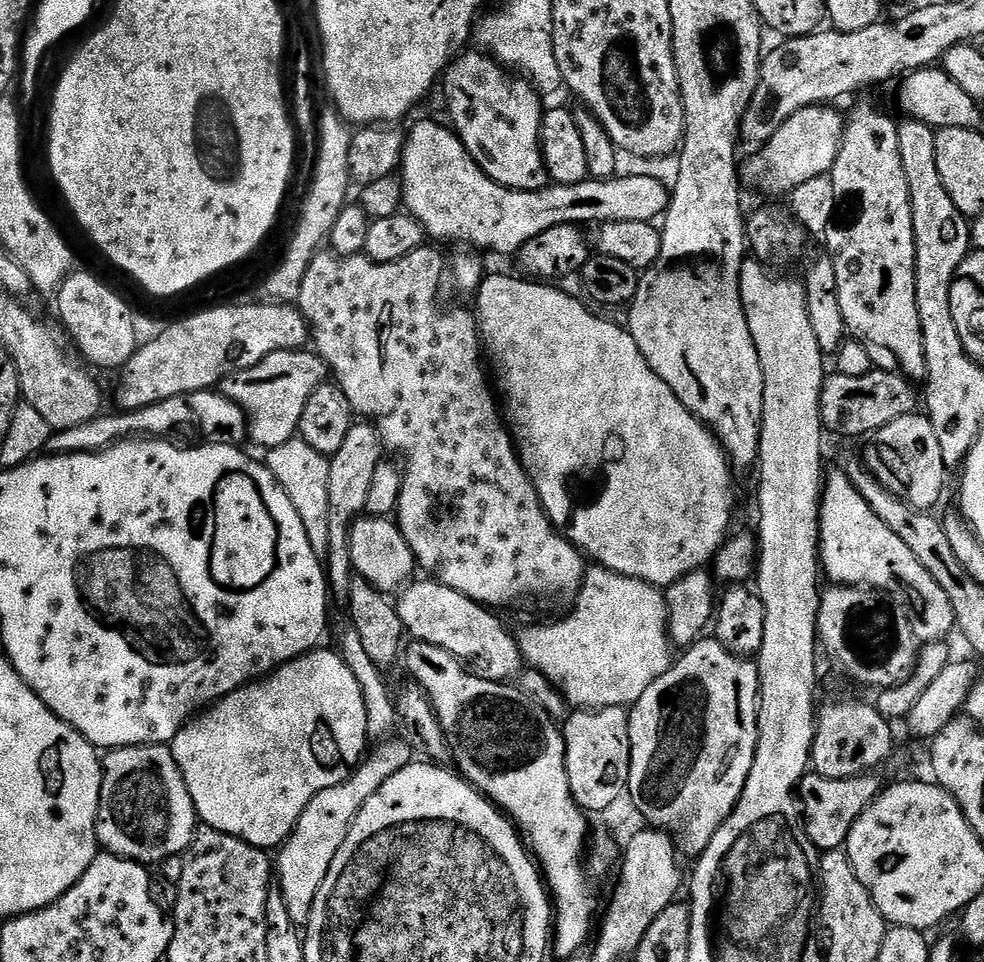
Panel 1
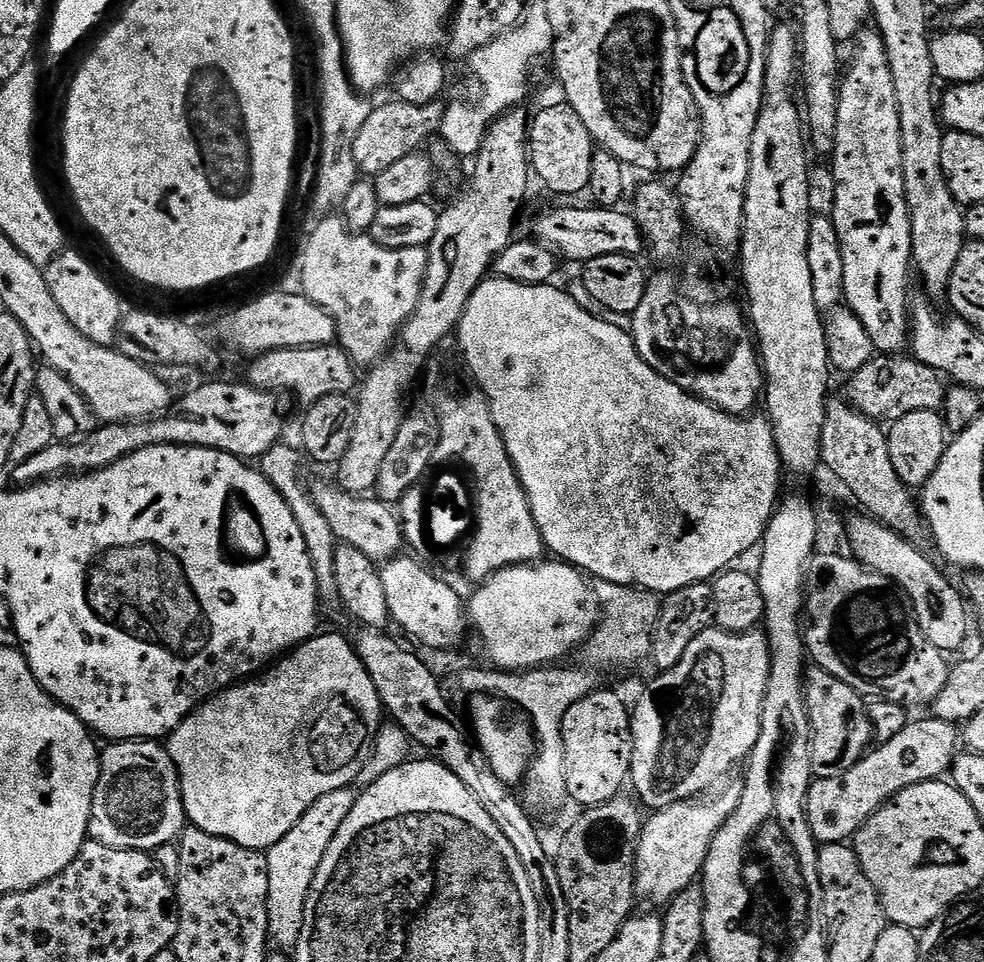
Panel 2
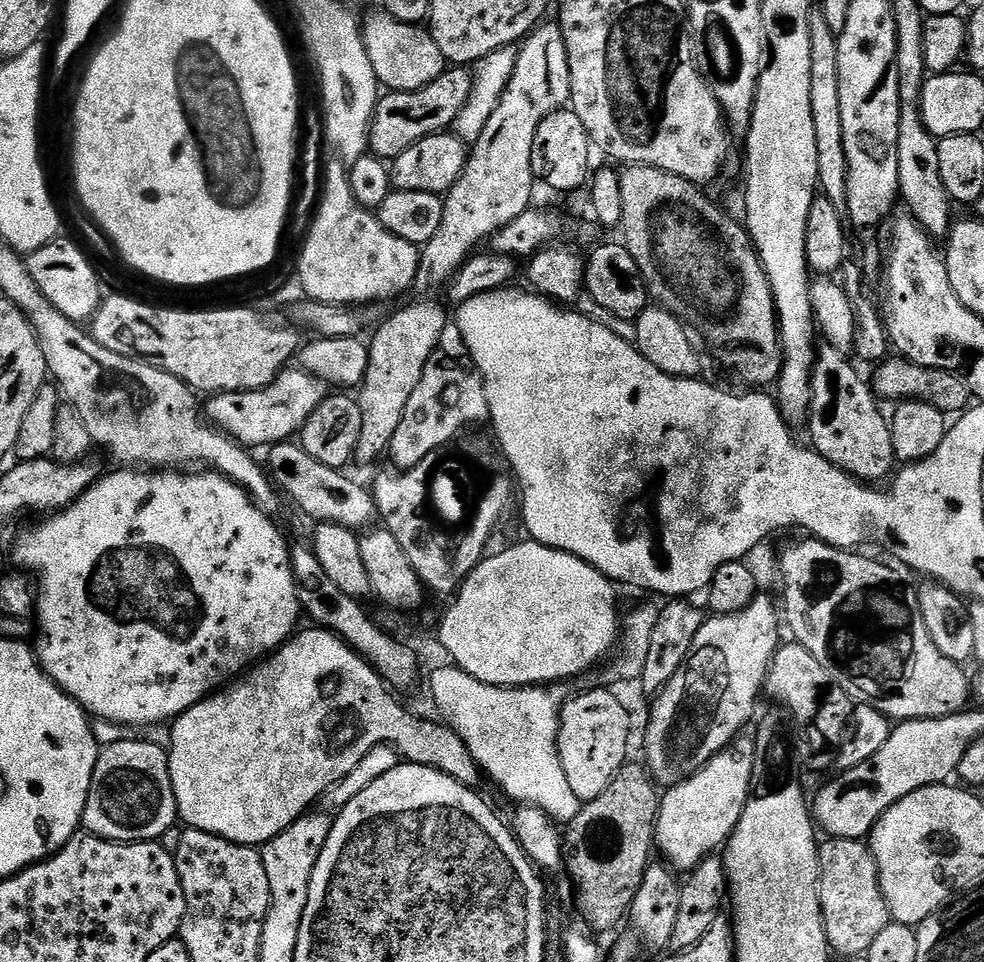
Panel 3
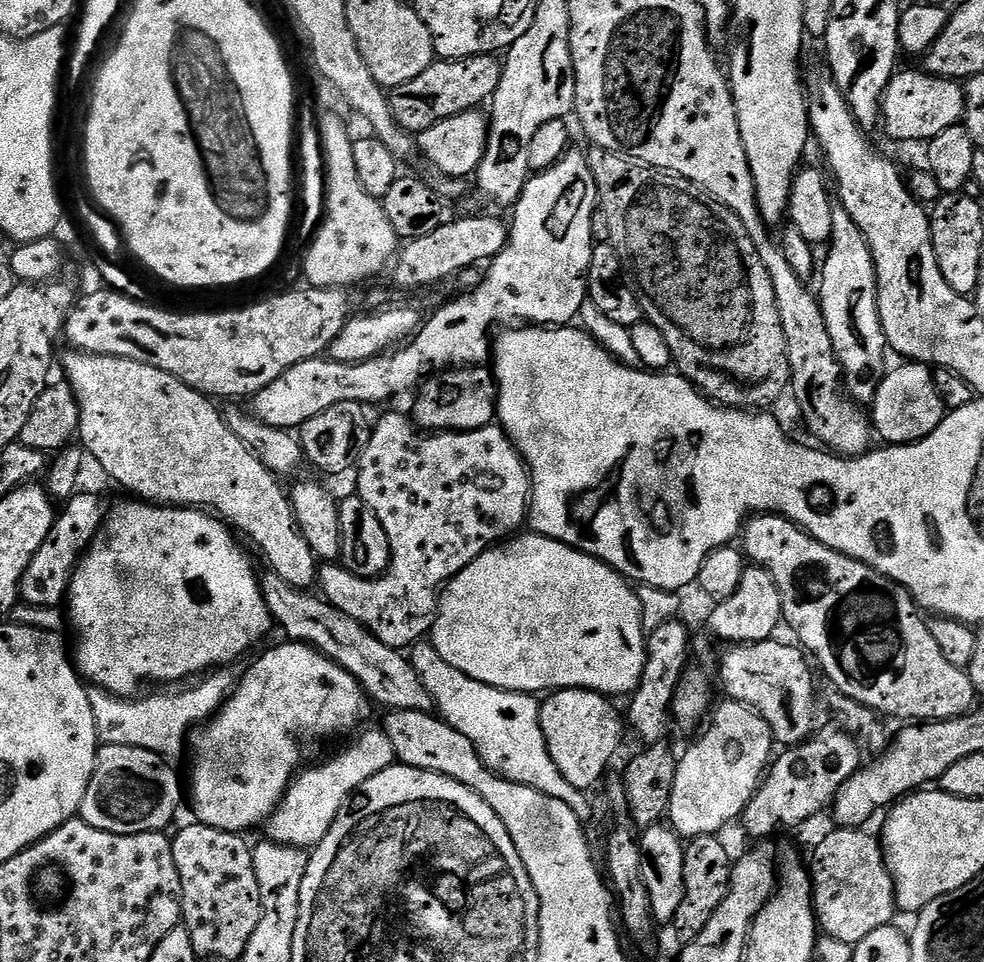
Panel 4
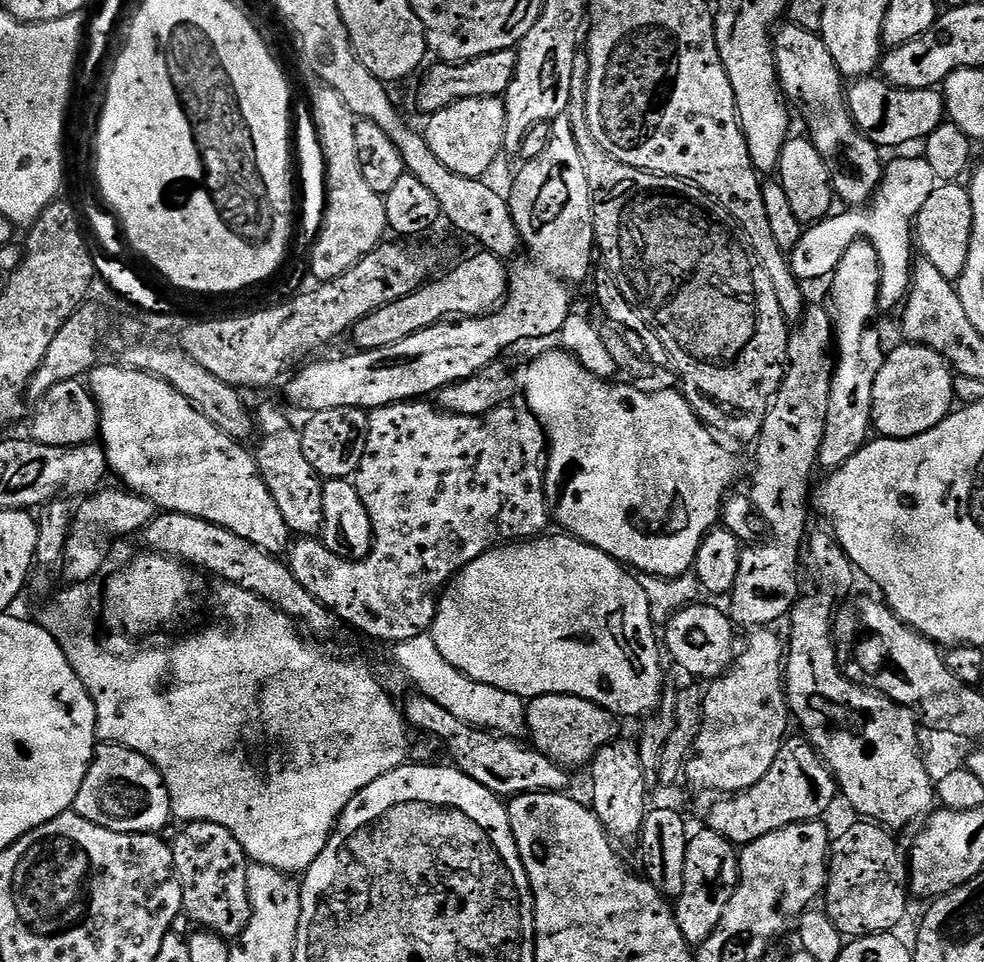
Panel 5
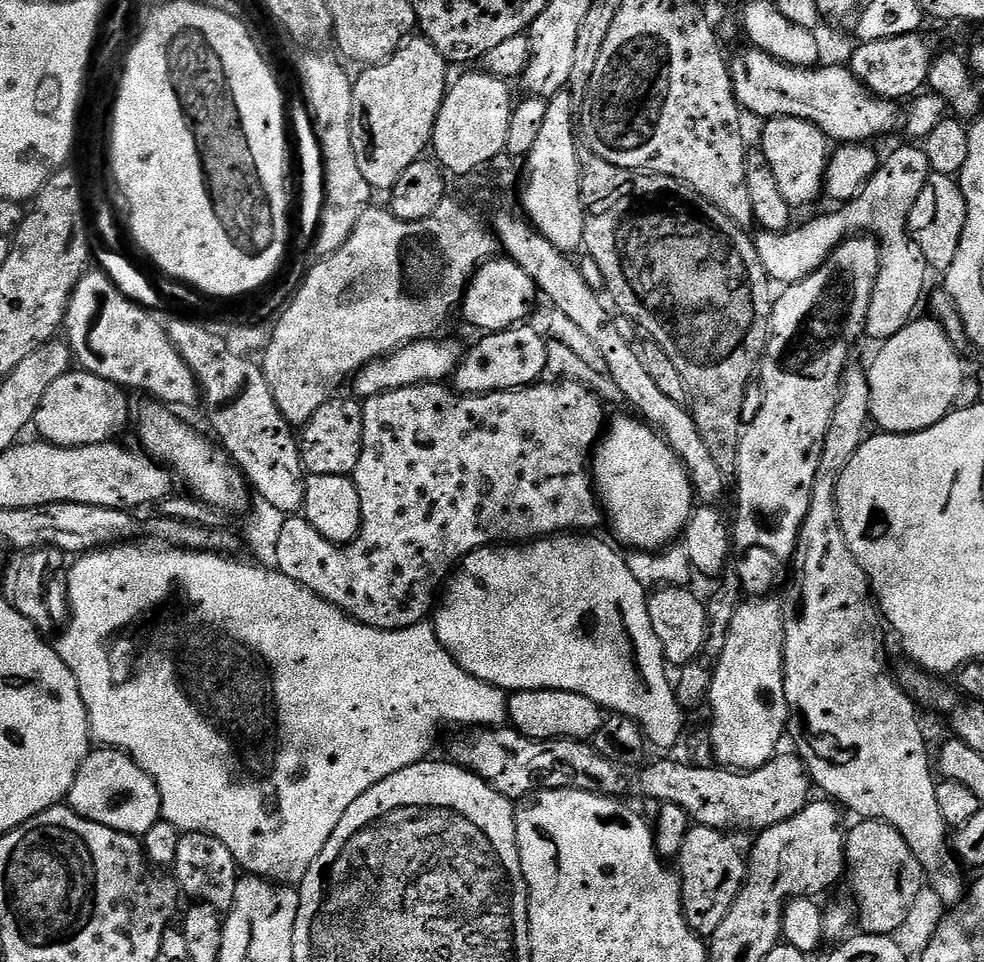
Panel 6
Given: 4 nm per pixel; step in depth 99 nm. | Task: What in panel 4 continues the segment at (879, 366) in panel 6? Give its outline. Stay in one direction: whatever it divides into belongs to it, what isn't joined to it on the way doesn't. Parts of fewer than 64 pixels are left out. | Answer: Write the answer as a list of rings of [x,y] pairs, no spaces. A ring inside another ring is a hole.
[[[915,362],[901,363],[901,368],[896,368],[887,373],[884,379],[880,381],[875,398],[870,405],[870,419],[877,437],[880,436],[885,445],[893,444],[913,444],[922,438],[926,438],[935,430],[946,415],[946,405],[940,397],[940,392],[936,388],[936,378],[933,369],[926,364],[917,364]]]

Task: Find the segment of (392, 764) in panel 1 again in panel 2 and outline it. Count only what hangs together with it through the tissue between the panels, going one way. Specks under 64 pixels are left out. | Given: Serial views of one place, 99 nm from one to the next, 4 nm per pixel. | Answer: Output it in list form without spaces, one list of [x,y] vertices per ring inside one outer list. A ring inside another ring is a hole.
[[[355,787],[334,790],[334,794],[326,794],[318,798],[302,818],[273,848],[267,849],[268,877],[268,934],[269,937],[281,940],[288,946],[295,946],[300,937],[302,922],[306,918],[306,898],[310,894],[310,886],[318,874],[318,866],[322,866],[322,858],[326,850],[330,850],[330,842],[338,834],[346,814],[354,810],[354,802],[358,795]]]

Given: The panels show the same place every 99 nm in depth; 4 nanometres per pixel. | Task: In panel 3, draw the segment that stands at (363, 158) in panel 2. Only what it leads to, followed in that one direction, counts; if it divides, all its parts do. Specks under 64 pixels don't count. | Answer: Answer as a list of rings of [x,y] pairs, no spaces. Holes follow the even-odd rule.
[[[452,66],[422,90],[389,91],[381,95],[376,101],[372,126],[368,129],[368,147],[371,155],[379,156],[385,162],[391,162],[406,150],[410,150],[414,142],[422,142],[422,138],[451,129],[458,114],[462,114],[462,106],[466,106],[466,98],[470,98],[471,89],[471,71],[464,66]]]

